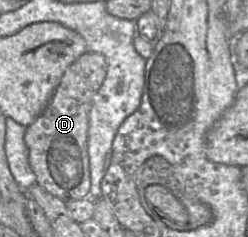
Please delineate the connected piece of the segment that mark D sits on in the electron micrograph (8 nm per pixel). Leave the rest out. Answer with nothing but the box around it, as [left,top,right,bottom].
[24,51,107,200]

